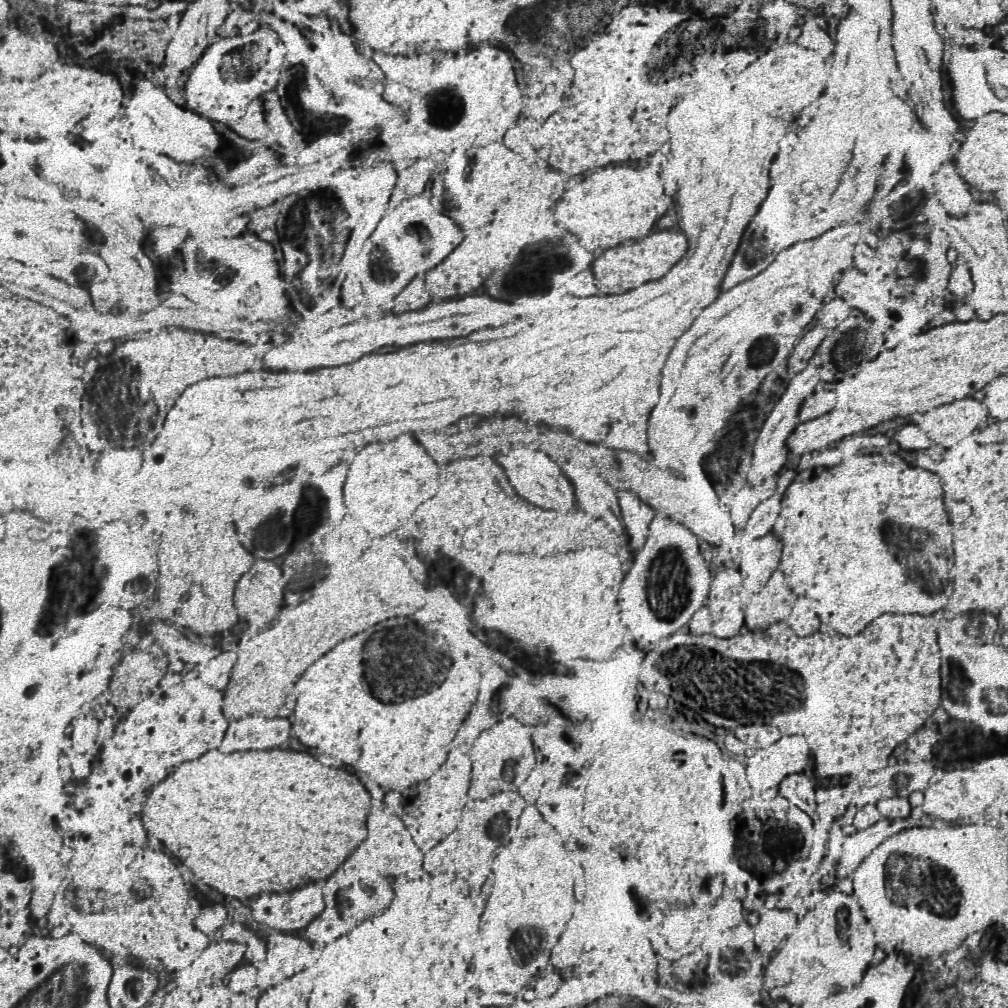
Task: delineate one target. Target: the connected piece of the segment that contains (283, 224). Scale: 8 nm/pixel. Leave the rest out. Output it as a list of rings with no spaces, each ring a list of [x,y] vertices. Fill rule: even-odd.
[[[378,162],[374,166],[350,166],[336,172],[334,180],[326,188],[310,194],[292,194],[282,200],[284,216],[278,224],[278,246],[284,252],[284,280],[290,284],[286,294],[294,314],[300,318],[314,318],[340,304],[340,286],[348,272],[346,248],[352,242],[364,242],[376,230],[376,224],[388,208],[396,180],[398,172],[390,162]]]

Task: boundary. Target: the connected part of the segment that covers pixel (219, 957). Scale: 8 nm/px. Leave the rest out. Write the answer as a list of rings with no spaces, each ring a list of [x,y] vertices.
[[[212,942],[188,968],[176,972],[178,988],[198,988],[224,980],[244,960],[246,946],[238,942]]]

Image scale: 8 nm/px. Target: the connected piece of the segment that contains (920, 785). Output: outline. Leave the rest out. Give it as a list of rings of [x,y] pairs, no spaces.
[[[894,762],[886,768],[874,772],[862,790],[862,804],[876,804],[882,798],[902,796],[908,798],[912,792],[922,792],[928,788],[928,782],[934,774],[934,768],[926,762]]]

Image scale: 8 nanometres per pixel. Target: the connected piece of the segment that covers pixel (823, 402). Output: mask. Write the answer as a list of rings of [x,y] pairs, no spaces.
[[[832,390],[822,392],[822,396],[814,394],[802,404],[802,408],[798,412],[798,422],[808,422],[808,420],[814,420],[818,416],[828,414],[834,408],[834,404],[836,404],[836,398],[834,398]]]

